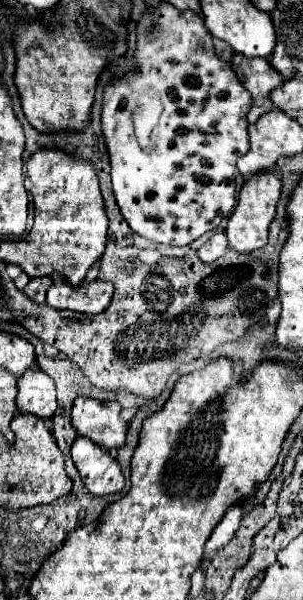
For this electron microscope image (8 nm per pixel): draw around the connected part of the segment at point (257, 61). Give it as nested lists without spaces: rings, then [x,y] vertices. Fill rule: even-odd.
[[[234,54],[232,68],[242,82],[242,86],[252,94],[252,108],[248,112],[248,122],[256,122],[264,112],[274,108],[270,100],[270,90],[280,86],[284,78],[270,66],[266,58],[240,58]]]

